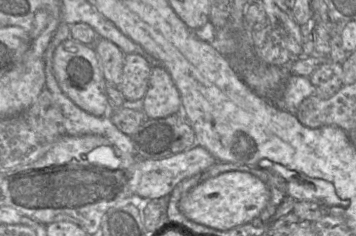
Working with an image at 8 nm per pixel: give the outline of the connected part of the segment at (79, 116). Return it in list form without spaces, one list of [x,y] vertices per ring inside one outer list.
[[[61,22],[56,29],[53,37],[44,52],[44,73],[45,73],[45,88],[51,93],[54,101],[61,109],[64,118],[64,127],[66,135],[69,136],[82,136],[87,134],[95,134],[106,138],[115,148],[121,153],[127,155],[135,155],[133,142],[131,137],[122,133],[110,120],[109,116],[96,117],[93,116],[78,106],[76,106],[61,90],[53,72],[53,56],[55,49],[64,41],[70,39],[69,25]]]

